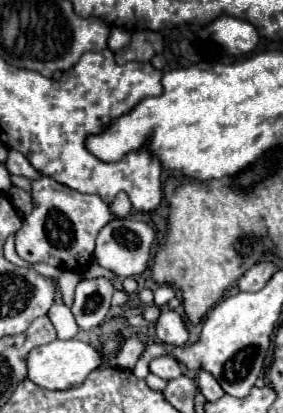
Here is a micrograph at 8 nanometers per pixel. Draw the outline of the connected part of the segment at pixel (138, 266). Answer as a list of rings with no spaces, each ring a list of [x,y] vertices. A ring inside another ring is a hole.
[[[113,218],[99,232],[93,258],[99,266],[115,272],[121,278],[137,278],[149,266],[153,240],[155,240],[155,232],[149,224],[139,222],[139,220],[129,220],[129,218]]]

